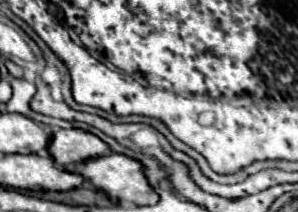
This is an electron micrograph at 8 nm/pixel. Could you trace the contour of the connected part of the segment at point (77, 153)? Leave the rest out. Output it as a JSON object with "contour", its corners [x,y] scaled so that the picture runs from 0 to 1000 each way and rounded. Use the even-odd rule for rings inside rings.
{"contour":[[[198,604],[178,613],[178,642],[158,679],[158,717],[178,745],[178,774],[191,792],[211,792],[245,783],[245,764],[272,764],[272,745],[326,745],[326,726],[366,717],[366,698],[305,623]]]}

